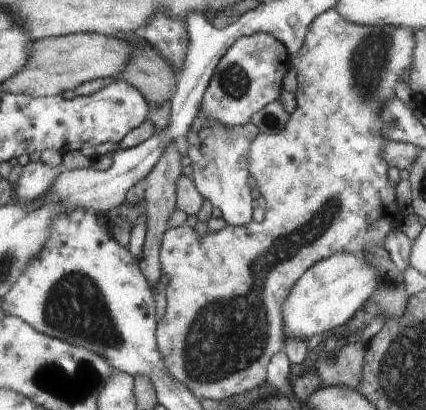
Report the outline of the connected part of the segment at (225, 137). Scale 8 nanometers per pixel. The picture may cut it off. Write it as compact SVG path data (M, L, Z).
M201 113L193 119L186 132L188 156L193 167L192 179L197 190L209 201L212 206L221 210L225 224L242 227L252 221L252 212L255 201L251 197L249 182L249 146L257 135L259 129L254 124L228 127L219 121L208 119Z

